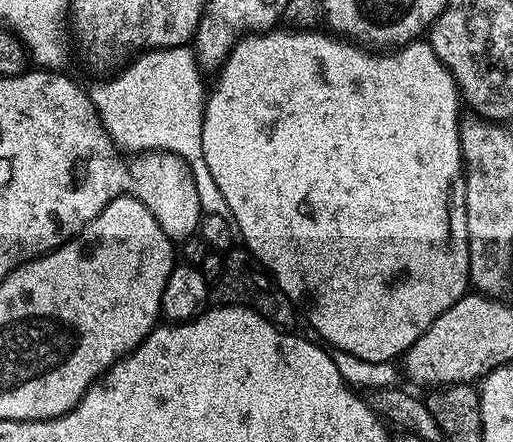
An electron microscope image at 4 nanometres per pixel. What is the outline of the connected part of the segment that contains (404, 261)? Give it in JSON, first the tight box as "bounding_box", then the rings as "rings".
{"bounding_box":[202,29,470,363],"rings":[[[273,29],[263,33],[249,34],[237,42],[223,67],[219,68],[218,76],[220,75],[220,80],[216,83],[216,92],[213,95],[211,92],[204,104],[202,157],[206,157],[206,165],[210,168],[211,175],[214,176],[218,190],[222,192],[222,197],[226,197],[226,205],[230,205],[231,220],[239,238],[240,235],[244,238],[242,240],[243,246],[270,272],[276,284],[282,289],[282,293],[286,293],[286,297],[291,299],[293,304],[302,312],[303,318],[305,315],[308,318],[309,325],[321,335],[319,338],[325,344],[354,353],[354,357],[362,357],[362,361],[391,363],[399,360],[404,352],[409,351],[414,345],[414,341],[418,341],[418,337],[422,337],[422,333],[426,333],[426,329],[430,329],[434,325],[434,321],[438,321],[438,317],[442,317],[442,313],[446,313],[446,309],[453,307],[470,287],[468,277],[470,253],[468,252],[468,226],[466,225],[468,210],[466,209],[466,197],[464,196],[466,168],[463,159],[460,157],[460,120],[462,118],[460,107],[462,108],[462,100],[457,92],[456,82],[446,69],[446,65],[442,65],[442,61],[434,53],[431,42],[413,41],[405,43],[403,47],[393,50],[391,53],[373,53],[371,50],[361,49],[357,44],[341,41],[331,34],[328,34],[328,36],[319,35],[320,33],[316,29],[310,31]]]}

